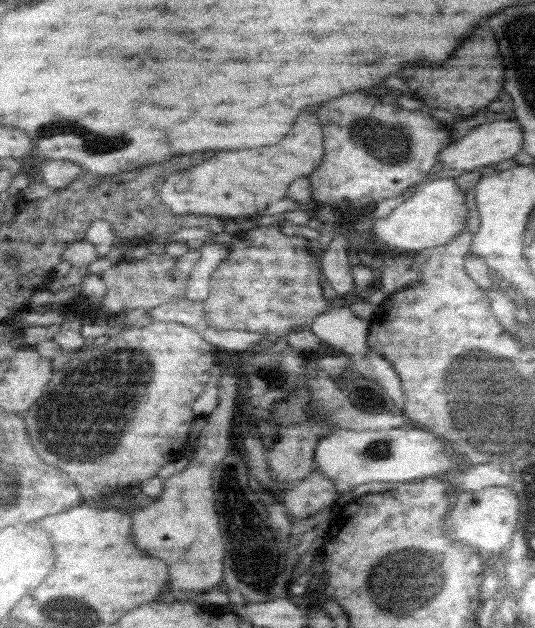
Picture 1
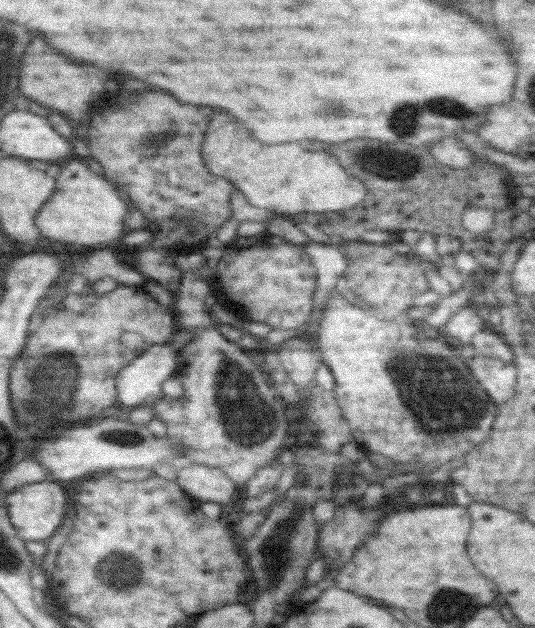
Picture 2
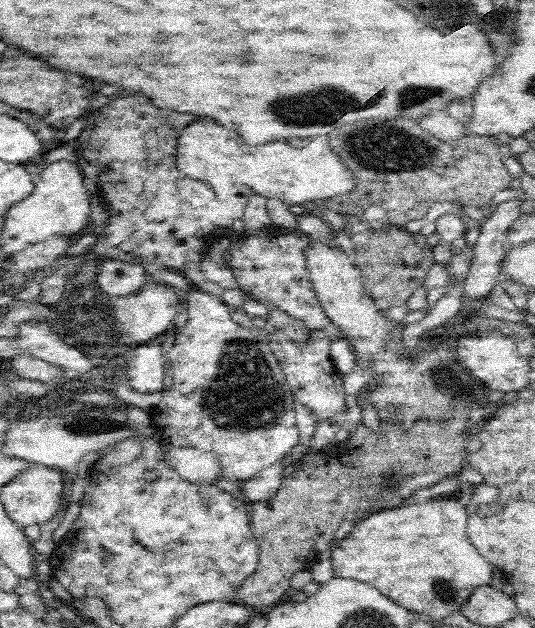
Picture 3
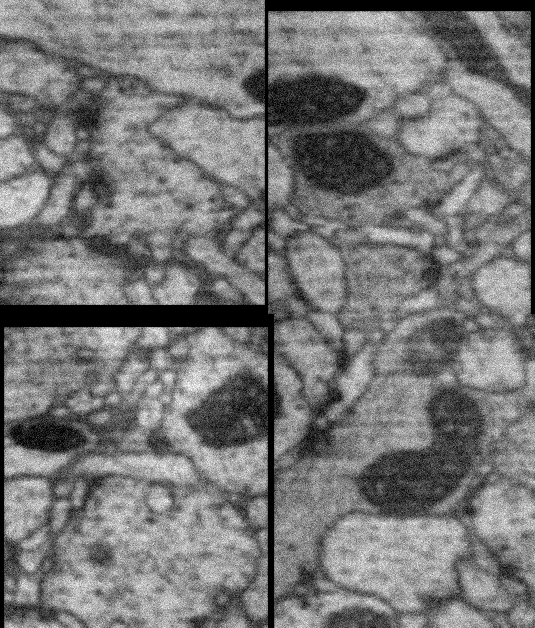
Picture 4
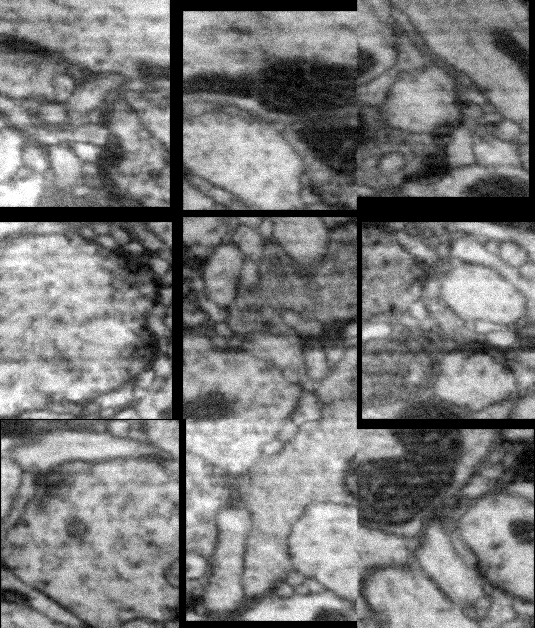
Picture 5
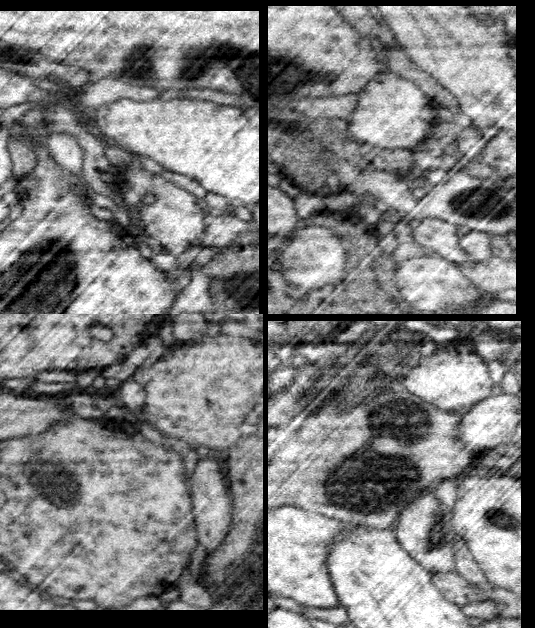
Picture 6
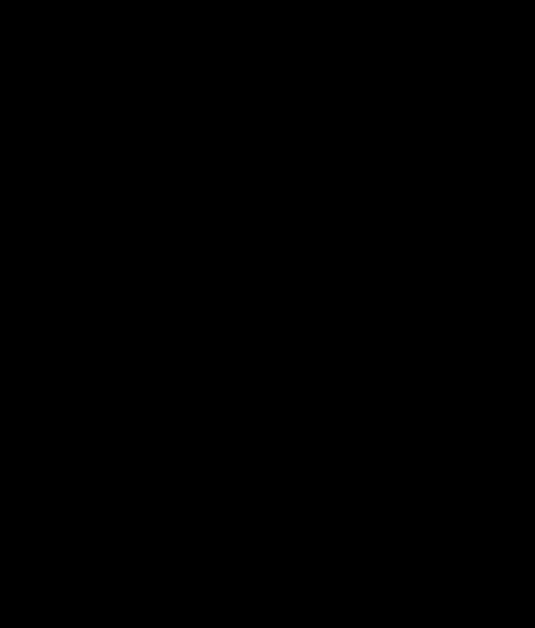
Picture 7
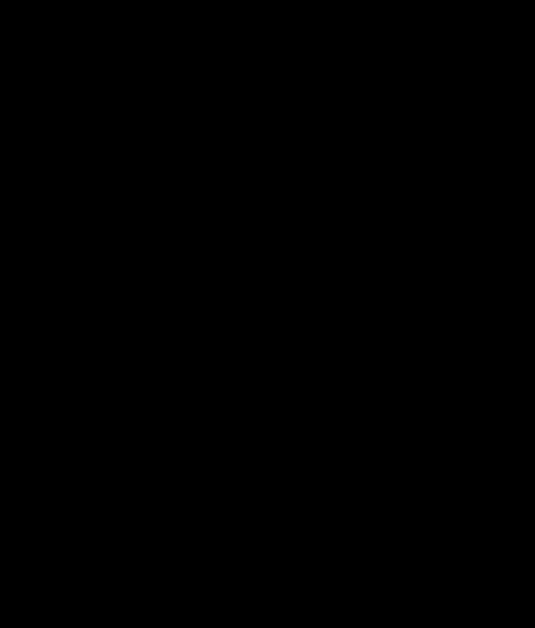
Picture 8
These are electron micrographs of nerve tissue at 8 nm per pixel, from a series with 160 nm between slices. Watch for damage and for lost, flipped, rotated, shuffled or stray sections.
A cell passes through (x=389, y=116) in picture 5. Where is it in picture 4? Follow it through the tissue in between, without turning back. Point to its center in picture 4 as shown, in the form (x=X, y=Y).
(x=452, y=121)

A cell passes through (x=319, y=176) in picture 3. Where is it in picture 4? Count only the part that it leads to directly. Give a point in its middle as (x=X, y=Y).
(x=252, y=155)

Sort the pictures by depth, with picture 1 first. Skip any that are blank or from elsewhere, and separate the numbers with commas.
1, 2, 3, 4, 5, 6

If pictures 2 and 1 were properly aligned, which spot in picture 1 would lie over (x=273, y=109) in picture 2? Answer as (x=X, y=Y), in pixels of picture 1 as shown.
(x=261, y=109)

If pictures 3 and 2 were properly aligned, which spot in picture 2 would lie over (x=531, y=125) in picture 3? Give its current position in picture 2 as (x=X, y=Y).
(x=519, y=132)

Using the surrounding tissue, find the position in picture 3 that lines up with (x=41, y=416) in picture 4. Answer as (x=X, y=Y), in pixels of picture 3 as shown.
(x=36, y=398)

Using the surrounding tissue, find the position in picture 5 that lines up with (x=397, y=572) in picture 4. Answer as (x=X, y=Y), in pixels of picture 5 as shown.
(x=376, y=584)

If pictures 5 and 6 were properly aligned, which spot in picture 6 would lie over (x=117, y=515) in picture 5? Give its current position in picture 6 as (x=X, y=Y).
(x=112, y=495)

